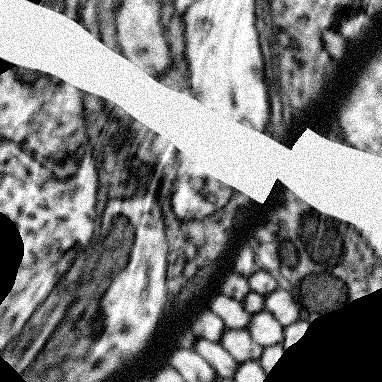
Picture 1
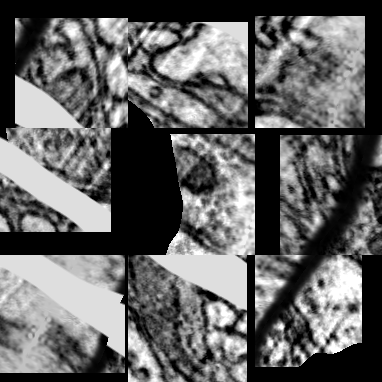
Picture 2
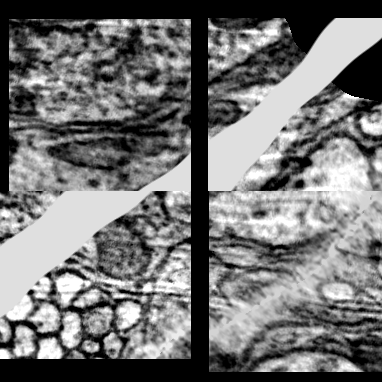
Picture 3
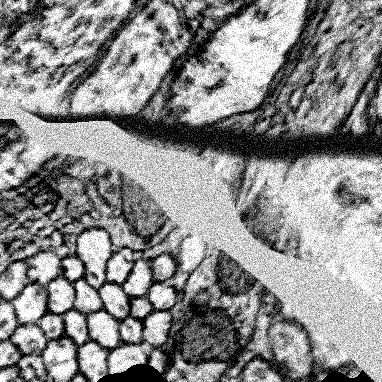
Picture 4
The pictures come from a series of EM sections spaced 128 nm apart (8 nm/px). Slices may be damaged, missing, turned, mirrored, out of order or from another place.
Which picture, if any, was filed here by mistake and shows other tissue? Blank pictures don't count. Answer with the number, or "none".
none

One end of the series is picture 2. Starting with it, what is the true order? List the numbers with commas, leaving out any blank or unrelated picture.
2, 1, 3, 4

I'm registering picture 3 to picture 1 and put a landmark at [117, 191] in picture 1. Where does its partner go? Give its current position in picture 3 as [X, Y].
[122, 145]

